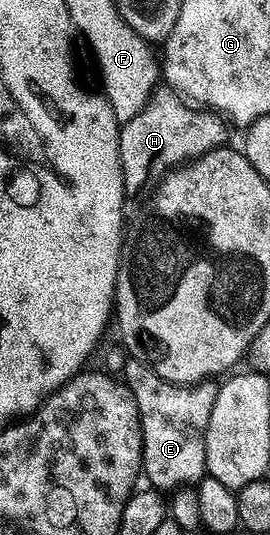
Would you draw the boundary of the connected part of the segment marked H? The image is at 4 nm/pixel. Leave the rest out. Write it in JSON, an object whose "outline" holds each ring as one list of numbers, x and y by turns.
{"outline":[[155,92,140,115,121,122,118,130,118,154,127,190,142,189,145,185,153,186,171,169,227,144,227,122,219,114,187,103,177,92,162,92]]}

